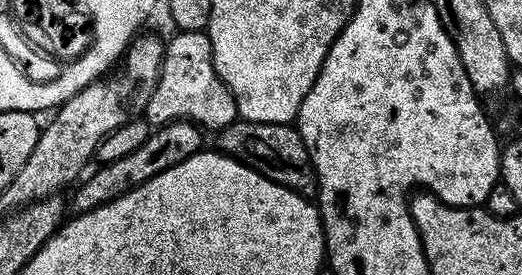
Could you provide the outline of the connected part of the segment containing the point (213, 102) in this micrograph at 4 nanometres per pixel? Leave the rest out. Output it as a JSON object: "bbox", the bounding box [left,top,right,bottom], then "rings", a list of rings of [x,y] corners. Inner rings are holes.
{"bbox":[143,30,238,133],"rings":[[[207,30],[176,31],[173,36],[172,40],[164,43],[158,85],[144,107],[143,118],[153,128],[183,121],[194,123],[205,132],[219,133],[226,129],[226,125],[237,122],[238,116],[234,97],[216,72]]]}

